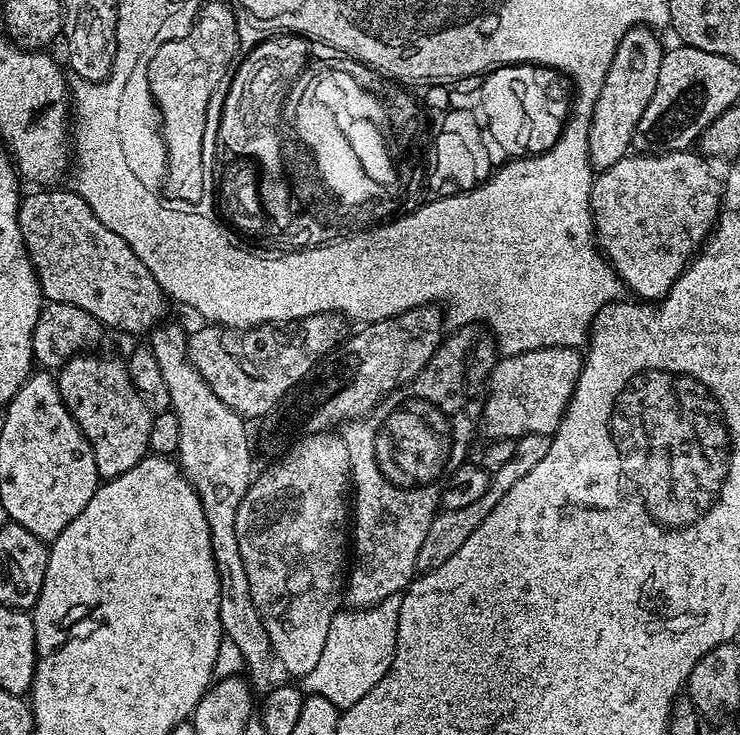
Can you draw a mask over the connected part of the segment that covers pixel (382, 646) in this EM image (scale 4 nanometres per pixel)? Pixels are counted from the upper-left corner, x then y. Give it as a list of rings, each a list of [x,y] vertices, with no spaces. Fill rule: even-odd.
[[[390,596],[373,608],[359,610],[337,611],[336,616],[330,622],[330,634],[326,634],[326,646],[322,646],[322,654],[310,674],[302,677],[302,688],[305,693],[321,695],[327,701],[332,702],[336,708],[343,710],[354,706],[358,698],[370,694],[378,682],[390,670],[390,662],[394,658],[396,649],[396,635],[398,634],[398,614],[400,613],[400,596]]]

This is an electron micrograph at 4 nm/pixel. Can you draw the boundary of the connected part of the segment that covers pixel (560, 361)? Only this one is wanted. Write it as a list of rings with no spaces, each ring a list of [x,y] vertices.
[[[539,348],[497,359],[486,387],[484,432],[492,440],[512,439],[525,432],[552,436],[578,382],[582,356],[575,348]]]

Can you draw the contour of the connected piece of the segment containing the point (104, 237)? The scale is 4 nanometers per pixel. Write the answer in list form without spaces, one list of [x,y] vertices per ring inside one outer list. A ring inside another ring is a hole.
[[[32,190],[20,201],[20,212],[16,221],[28,252],[28,261],[36,272],[36,280],[45,301],[70,303],[99,320],[105,329],[117,328],[120,332],[151,333],[161,323],[164,316],[166,293],[160,283],[150,274],[146,262],[138,258],[134,250],[118,234],[102,226],[94,210],[75,190],[52,192],[56,190]]]

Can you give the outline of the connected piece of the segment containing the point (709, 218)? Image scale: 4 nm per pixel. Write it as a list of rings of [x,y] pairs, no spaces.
[[[695,151],[663,154],[629,154],[614,166],[603,169],[592,182],[592,226],[598,247],[625,289],[637,292],[644,302],[656,302],[667,296],[674,282],[700,251],[716,217],[720,215],[722,184],[712,173],[709,161]]]

